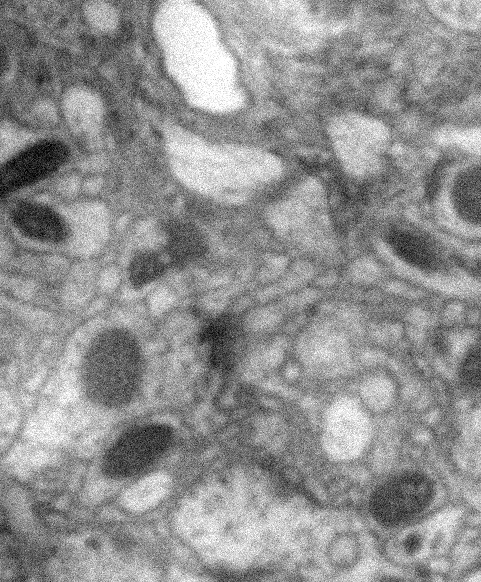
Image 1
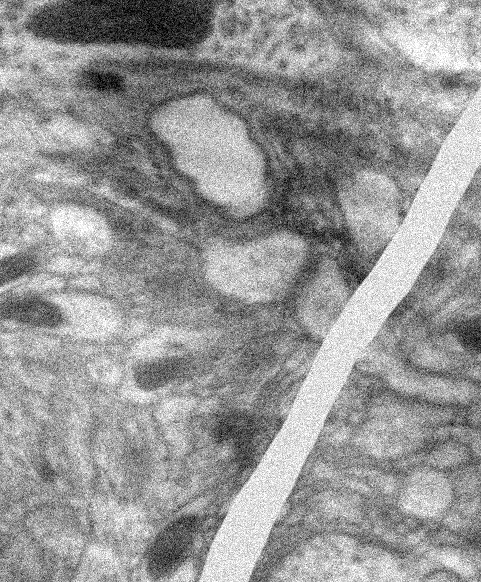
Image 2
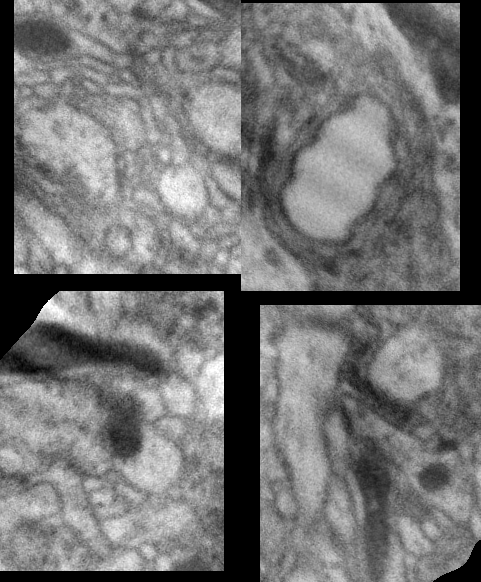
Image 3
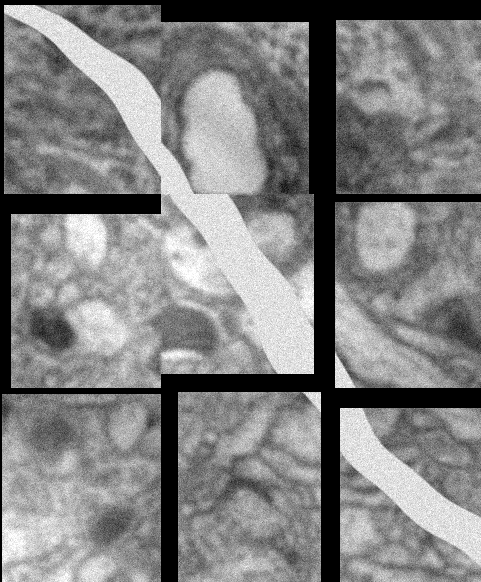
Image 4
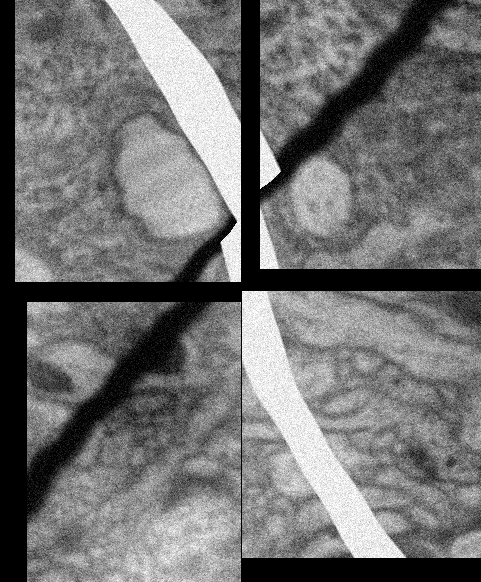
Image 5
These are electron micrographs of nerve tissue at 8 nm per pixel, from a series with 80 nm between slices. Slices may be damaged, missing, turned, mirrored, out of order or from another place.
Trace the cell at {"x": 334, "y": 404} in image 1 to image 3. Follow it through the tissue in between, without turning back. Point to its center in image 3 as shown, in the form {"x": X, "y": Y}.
{"x": 183, "y": 192}

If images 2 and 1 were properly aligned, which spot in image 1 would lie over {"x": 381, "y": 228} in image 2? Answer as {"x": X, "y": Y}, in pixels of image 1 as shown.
{"x": 372, "y": 169}

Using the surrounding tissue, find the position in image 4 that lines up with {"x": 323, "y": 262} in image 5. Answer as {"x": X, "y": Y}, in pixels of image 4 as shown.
{"x": 381, "y": 306}

